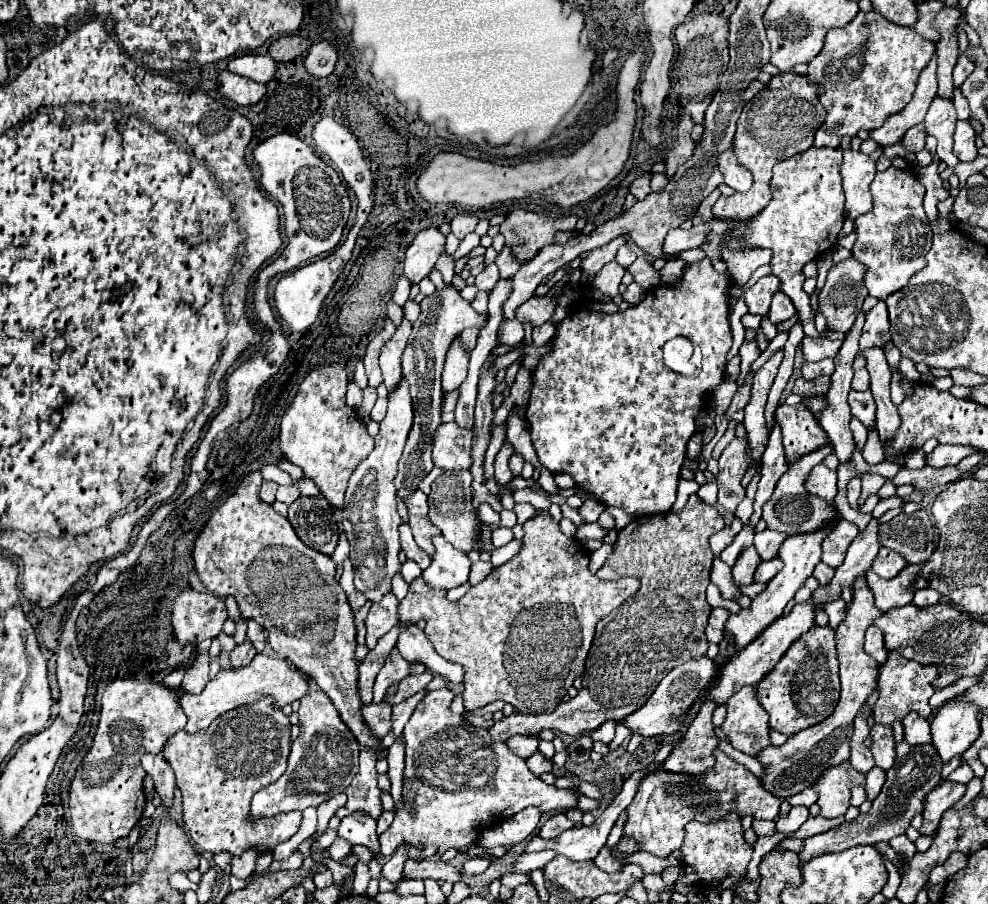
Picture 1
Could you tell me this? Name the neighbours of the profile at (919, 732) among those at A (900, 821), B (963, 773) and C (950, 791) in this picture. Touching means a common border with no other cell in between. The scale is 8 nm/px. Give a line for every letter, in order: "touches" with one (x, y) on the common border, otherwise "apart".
A: touches (916, 745)
B: apart
C: apart

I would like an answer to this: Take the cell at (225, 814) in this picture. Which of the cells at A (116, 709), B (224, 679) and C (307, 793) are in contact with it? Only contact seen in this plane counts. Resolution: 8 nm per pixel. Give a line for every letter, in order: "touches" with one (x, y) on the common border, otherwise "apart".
A: touches (170, 736)
B: touches (235, 709)
C: touches (268, 785)

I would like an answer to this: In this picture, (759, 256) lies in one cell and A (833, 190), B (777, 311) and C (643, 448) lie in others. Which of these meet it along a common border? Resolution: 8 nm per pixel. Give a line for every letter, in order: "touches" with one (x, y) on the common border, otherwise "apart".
A: touches (746, 248)
B: apart
C: touches (733, 276)

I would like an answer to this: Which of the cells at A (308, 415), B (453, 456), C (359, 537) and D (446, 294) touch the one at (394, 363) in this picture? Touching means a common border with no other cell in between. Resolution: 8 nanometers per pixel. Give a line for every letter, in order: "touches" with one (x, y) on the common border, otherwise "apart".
A: apart
B: apart
C: touches (396, 386)
D: touches (403, 351)

